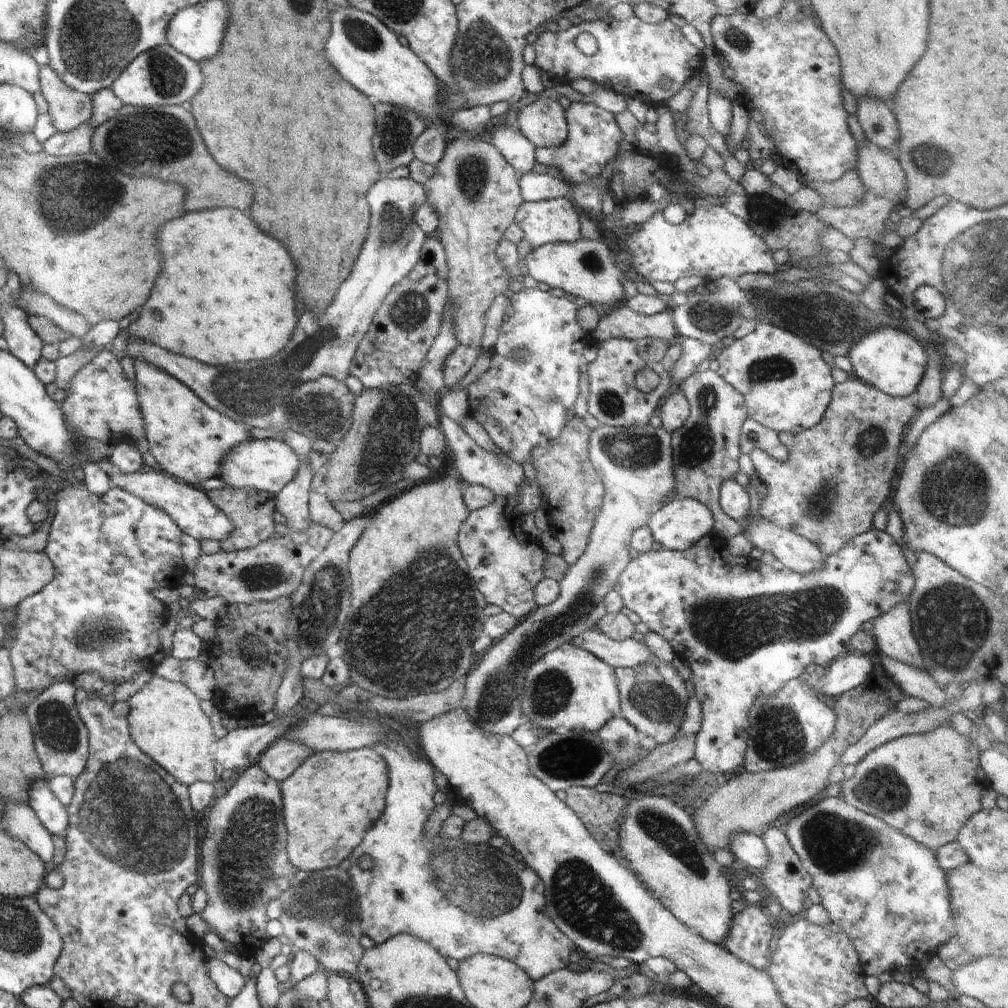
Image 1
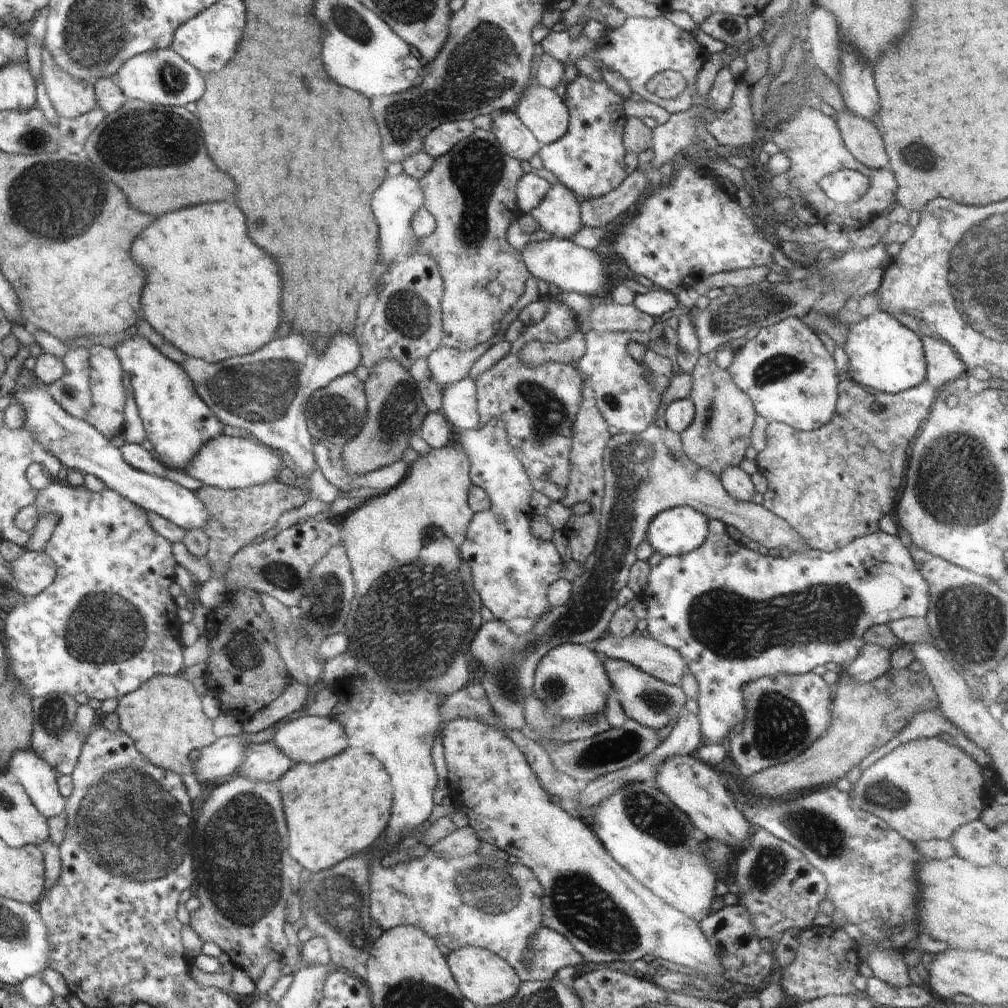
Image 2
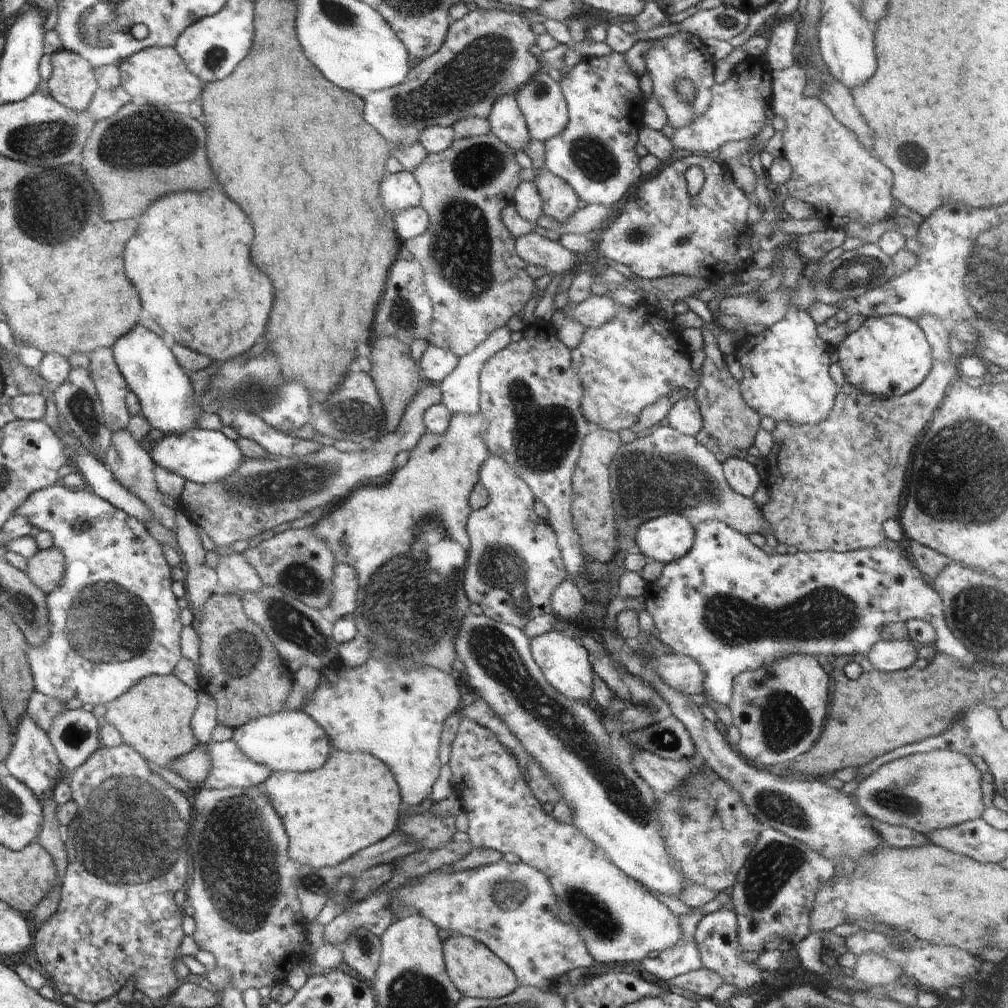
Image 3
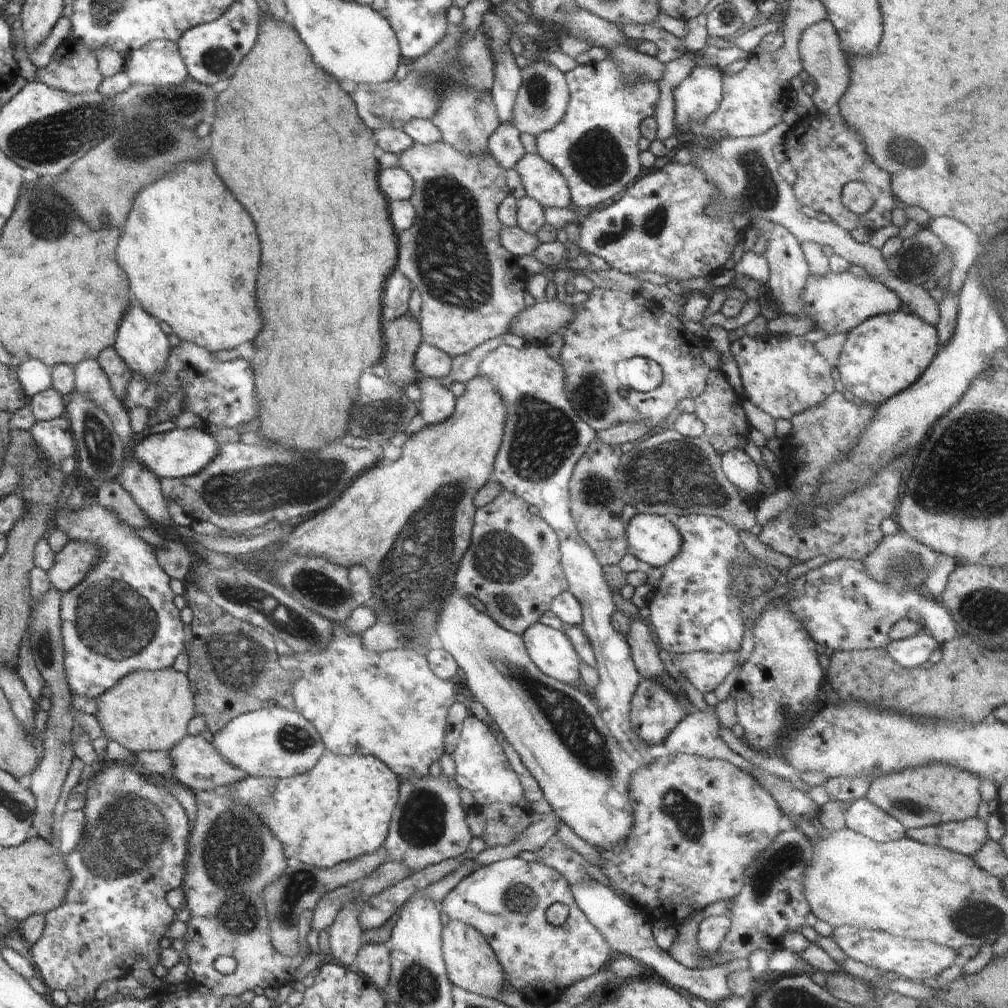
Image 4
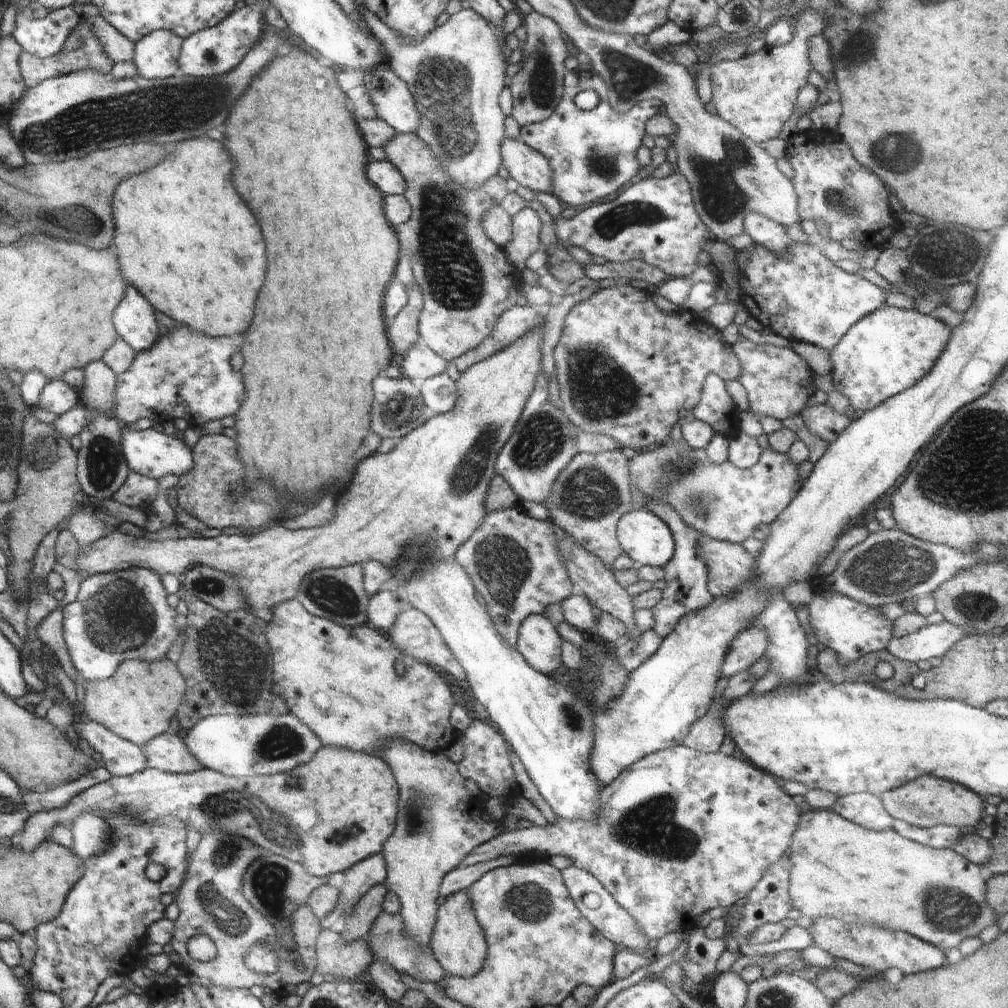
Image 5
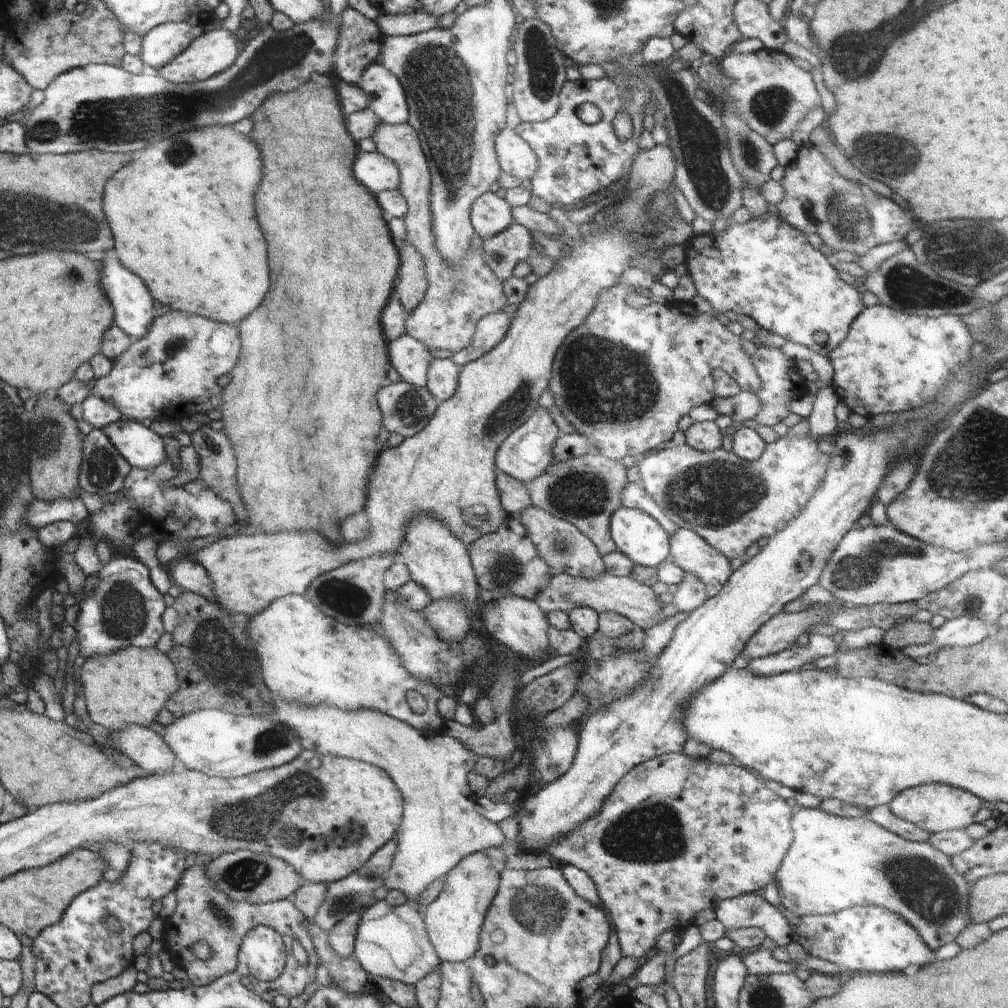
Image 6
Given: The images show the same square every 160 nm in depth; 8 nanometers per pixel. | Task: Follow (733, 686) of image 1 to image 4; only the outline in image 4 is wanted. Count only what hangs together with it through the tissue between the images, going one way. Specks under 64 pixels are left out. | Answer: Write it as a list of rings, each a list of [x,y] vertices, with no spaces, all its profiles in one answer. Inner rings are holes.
[[[678,515],[674,520],[682,537],[680,552],[664,565],[662,580],[655,586],[655,597],[648,603],[648,618],[655,626],[659,648],[677,655],[687,652],[725,653],[739,652],[744,634],[744,620],[740,614],[741,601],[734,592],[730,593],[732,575],[730,568],[738,563],[747,563],[754,558],[740,542],[737,528],[712,515]],[[832,559],[827,564],[808,571],[805,576],[806,584],[803,585],[802,596],[799,597],[792,590],[785,596],[786,603],[789,604],[796,618],[804,625],[812,640],[816,644],[824,644],[824,646],[832,648],[834,652],[886,649],[891,641],[889,632],[892,625],[906,617],[908,612],[913,609],[920,616],[922,629],[930,633],[940,645],[956,636],[956,624],[948,611],[940,604],[940,601],[930,599],[923,591],[896,590],[887,583],[880,584],[883,581],[874,581],[867,576],[863,560]]]

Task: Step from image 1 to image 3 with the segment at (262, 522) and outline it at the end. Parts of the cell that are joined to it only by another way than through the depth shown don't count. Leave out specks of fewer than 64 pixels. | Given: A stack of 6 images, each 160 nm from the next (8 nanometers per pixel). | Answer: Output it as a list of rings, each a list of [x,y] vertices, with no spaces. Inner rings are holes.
[[[438,383],[424,384],[414,396],[406,414],[396,428],[382,437],[368,440],[362,450],[340,452],[334,446],[322,445],[316,453],[304,458],[282,458],[269,455],[264,460],[246,458],[223,481],[197,484],[186,481],[179,499],[180,510],[205,536],[210,545],[206,552],[206,564],[216,570],[218,558],[230,553],[230,544],[236,541],[252,540],[280,524],[291,522],[314,509],[327,509],[330,502],[349,498],[358,486],[367,485],[372,478],[388,478],[392,475],[398,452],[412,452],[427,434],[423,422],[426,410],[441,403]]]

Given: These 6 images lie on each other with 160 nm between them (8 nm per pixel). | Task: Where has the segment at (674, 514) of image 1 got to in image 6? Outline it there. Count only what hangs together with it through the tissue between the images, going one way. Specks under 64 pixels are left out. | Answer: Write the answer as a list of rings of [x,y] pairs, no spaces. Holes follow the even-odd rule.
[[[622,505],[612,513],[609,529],[618,550],[633,560],[636,566],[657,568],[670,557],[669,534],[644,511]]]

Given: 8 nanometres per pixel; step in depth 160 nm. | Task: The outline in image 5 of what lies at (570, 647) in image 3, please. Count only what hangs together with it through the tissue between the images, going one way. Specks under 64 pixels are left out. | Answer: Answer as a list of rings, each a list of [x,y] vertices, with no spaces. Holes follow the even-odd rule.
[[[533,614],[519,626],[515,649],[533,669],[553,675],[563,664],[562,643],[557,628],[543,614]]]

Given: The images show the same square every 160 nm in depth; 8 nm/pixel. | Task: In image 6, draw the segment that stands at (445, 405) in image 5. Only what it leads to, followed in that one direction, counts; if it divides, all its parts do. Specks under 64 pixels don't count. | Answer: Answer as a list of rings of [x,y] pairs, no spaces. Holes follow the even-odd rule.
[[[435,353],[429,362],[425,387],[438,403],[448,400],[457,389],[462,367],[449,355]]]

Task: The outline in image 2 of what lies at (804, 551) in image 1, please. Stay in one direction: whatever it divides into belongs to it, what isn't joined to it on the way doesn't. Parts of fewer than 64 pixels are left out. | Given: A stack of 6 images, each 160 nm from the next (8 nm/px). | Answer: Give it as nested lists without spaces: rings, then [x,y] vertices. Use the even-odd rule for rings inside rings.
[[[653,422],[644,432],[636,434],[626,432],[626,434],[610,437],[603,452],[603,469],[605,472],[605,493],[601,504],[597,547],[585,560],[582,566],[583,573],[574,582],[571,582],[569,600],[563,605],[551,607],[546,614],[537,619],[537,623],[526,634],[517,636],[516,644],[512,645],[510,652],[510,664],[505,670],[504,684],[489,681],[489,677],[485,673],[475,679],[476,681],[480,680],[480,684],[485,688],[494,713],[505,720],[507,725],[524,732],[526,732],[526,726],[523,712],[515,710],[513,707],[523,705],[524,698],[532,693],[535,685],[535,670],[540,659],[549,650],[562,643],[578,643],[590,647],[592,643],[608,633],[609,622],[614,611],[619,607],[617,603],[618,593],[626,585],[630,567],[637,560],[635,550],[646,538],[647,528],[657,514],[672,507],[692,507],[701,512],[707,519],[716,519],[726,526],[734,526],[744,536],[748,536],[754,542],[759,542],[760,546],[766,546],[769,549],[788,548],[791,554],[794,551],[808,549],[803,538],[783,518],[766,510],[764,505],[752,501],[739,501],[730,496],[718,475],[696,466],[685,455],[681,436],[677,432],[672,432],[668,427],[661,428]]]

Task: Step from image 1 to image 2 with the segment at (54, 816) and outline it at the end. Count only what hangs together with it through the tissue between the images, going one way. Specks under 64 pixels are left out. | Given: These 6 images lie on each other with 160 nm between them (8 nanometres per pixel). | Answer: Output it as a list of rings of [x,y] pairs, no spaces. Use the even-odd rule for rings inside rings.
[[[31,744],[15,752],[7,770],[20,781],[45,817],[49,819],[65,810],[66,799],[57,785],[57,770]]]

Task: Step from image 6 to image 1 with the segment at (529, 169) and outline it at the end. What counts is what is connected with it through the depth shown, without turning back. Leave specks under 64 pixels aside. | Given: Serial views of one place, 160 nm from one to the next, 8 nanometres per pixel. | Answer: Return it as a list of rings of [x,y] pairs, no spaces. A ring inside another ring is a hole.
[[[560,197],[540,202],[523,201],[515,222],[534,247],[544,243],[571,243],[581,238],[579,212],[570,199]]]

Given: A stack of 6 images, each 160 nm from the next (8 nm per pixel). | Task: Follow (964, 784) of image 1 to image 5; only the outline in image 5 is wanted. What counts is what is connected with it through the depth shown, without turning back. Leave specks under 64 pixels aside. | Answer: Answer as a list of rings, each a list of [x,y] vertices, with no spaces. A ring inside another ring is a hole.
[[[922,776],[914,782],[908,782],[898,790],[886,792],[880,800],[893,819],[900,819],[917,827],[952,825],[958,828],[972,828],[972,831],[982,825],[986,805],[982,804],[982,798],[976,792],[956,782],[934,778],[934,776]]]

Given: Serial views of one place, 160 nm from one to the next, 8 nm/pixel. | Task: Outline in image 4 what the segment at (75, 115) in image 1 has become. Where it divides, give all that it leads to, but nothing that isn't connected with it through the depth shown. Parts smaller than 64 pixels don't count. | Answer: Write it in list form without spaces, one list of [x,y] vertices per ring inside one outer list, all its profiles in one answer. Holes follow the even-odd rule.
[[[69,39],[55,52],[48,67],[36,71],[35,80],[73,95],[93,91],[103,81],[95,52]]]

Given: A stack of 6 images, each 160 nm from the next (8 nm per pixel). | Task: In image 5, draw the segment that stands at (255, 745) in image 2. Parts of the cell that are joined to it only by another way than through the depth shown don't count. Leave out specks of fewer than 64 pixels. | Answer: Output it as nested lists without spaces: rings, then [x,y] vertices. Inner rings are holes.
[[[164,732],[143,744],[143,753],[146,757],[146,767],[161,770],[162,772],[182,774],[198,770],[202,767],[182,737]]]

